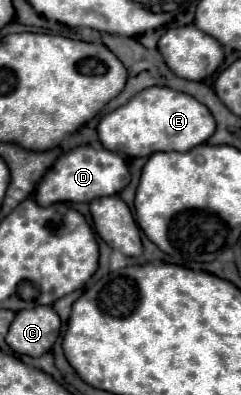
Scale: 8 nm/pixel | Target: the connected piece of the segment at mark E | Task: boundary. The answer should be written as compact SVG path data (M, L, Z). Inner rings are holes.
M149 87L137 93L127 105L105 115L97 127L105 149L123 157L149 157L157 151L189 151L197 143L207 143L215 133L215 119L205 105L187 93L169 87Z

